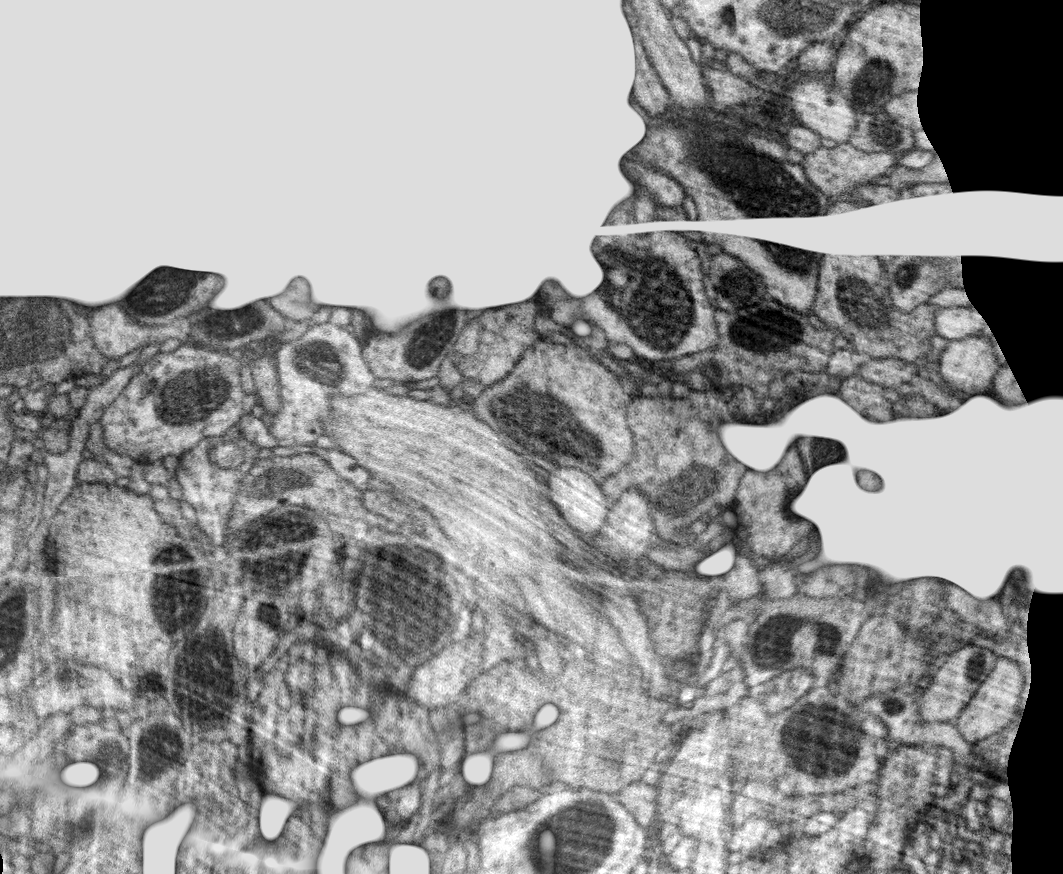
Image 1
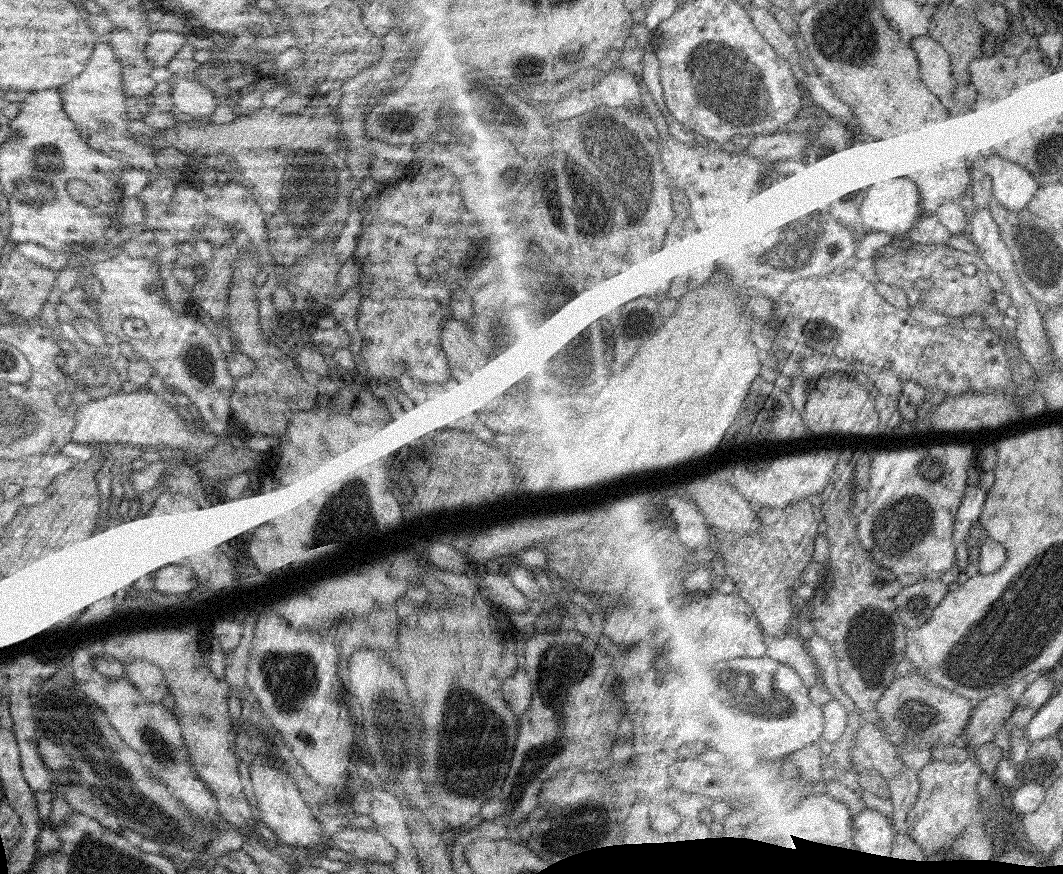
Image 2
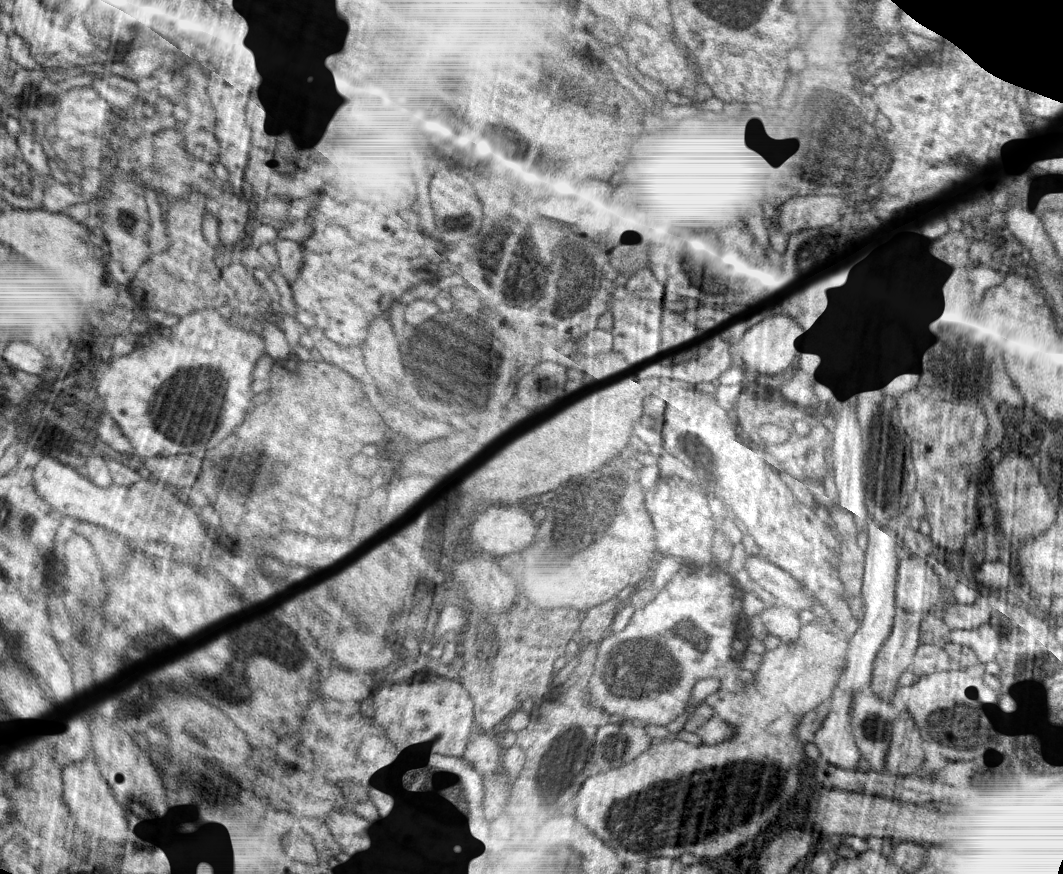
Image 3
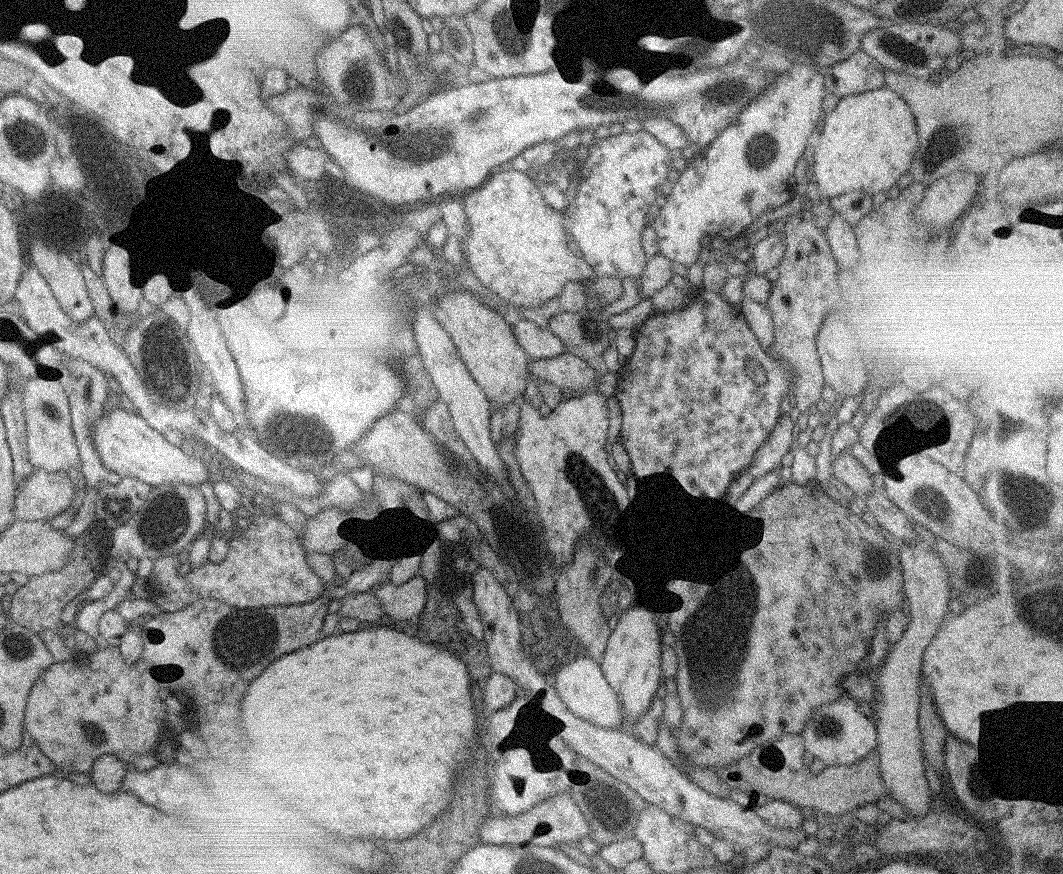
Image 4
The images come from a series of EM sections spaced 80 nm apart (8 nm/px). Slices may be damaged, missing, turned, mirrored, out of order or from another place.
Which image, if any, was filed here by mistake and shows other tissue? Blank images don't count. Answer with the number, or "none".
4

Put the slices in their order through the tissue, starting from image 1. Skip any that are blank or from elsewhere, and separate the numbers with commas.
1, 3, 2

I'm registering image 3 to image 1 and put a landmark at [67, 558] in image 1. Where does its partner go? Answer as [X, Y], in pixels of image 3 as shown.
[580, 71]

